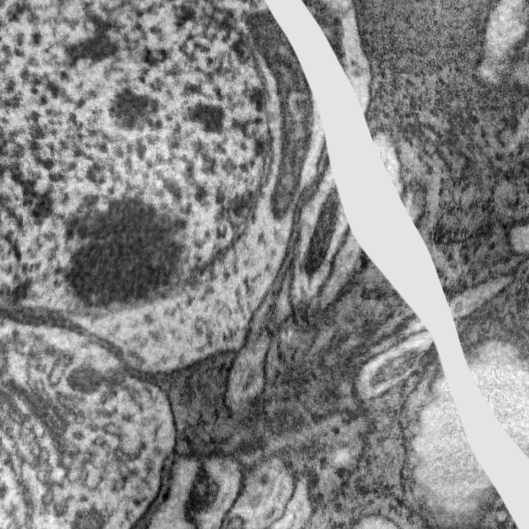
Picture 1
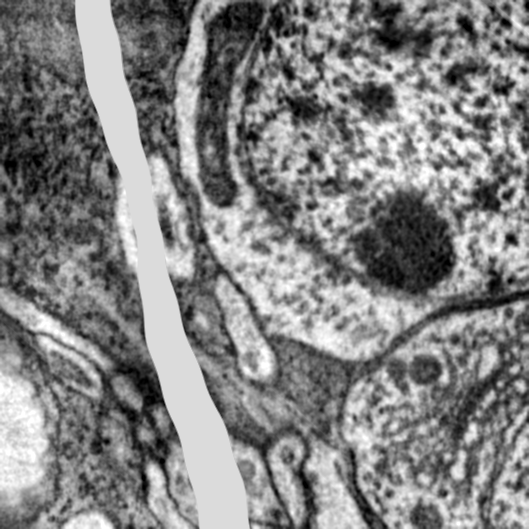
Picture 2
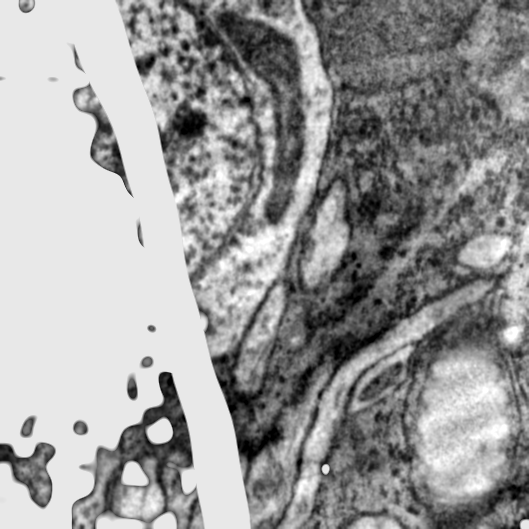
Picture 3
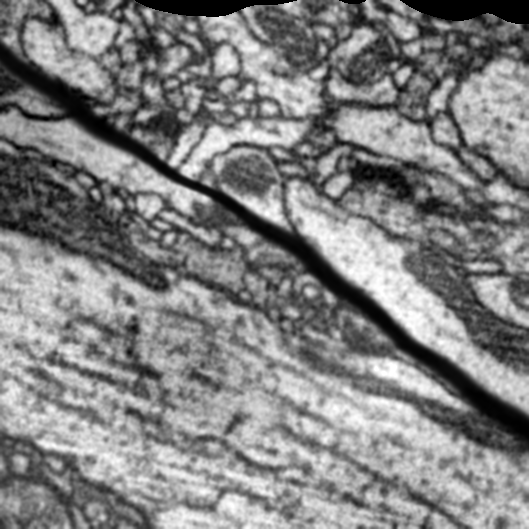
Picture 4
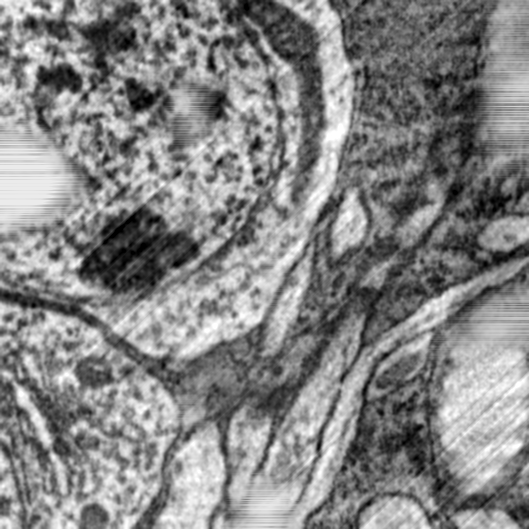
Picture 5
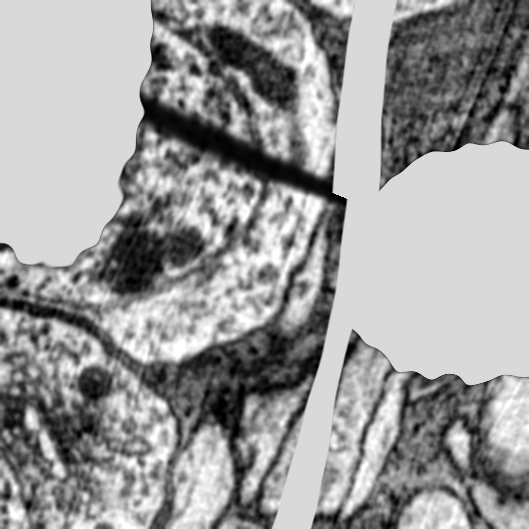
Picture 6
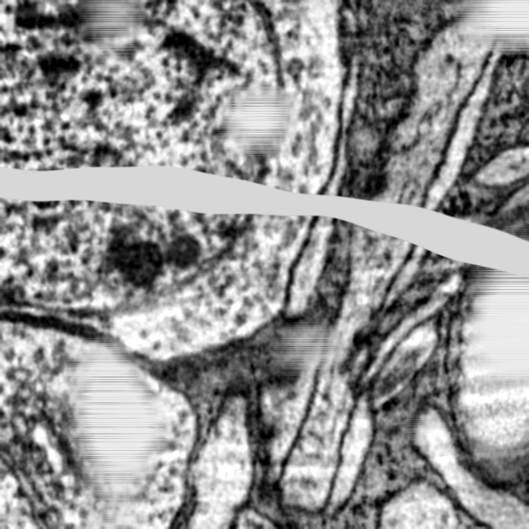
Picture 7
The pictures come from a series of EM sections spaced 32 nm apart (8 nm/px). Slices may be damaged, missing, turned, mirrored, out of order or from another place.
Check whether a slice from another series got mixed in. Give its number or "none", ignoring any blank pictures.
4

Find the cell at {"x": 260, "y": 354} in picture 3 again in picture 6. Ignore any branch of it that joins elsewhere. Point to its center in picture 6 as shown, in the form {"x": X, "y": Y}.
{"x": 306, "y": 285}

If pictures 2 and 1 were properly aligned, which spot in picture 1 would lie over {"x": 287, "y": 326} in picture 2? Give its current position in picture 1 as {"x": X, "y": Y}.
{"x": 223, "y": 337}

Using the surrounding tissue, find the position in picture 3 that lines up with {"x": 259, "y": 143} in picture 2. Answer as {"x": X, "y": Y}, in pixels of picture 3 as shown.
{"x": 243, "y": 163}

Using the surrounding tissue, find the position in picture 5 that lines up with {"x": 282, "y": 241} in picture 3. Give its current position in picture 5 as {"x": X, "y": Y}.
{"x": 305, "y": 224}

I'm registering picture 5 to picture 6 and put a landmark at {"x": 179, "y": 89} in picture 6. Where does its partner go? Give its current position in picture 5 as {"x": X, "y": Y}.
{"x": 197, "y": 35}

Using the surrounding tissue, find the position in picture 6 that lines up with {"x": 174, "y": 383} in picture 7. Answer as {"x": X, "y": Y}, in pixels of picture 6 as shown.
{"x": 153, "y": 386}

